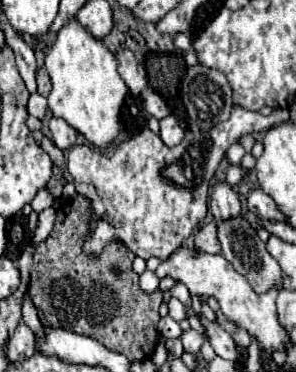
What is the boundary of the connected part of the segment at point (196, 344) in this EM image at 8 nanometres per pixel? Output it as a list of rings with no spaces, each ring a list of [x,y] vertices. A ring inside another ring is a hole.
[[[195,329],[185,331],[185,333],[181,335],[181,341],[183,341],[185,351],[193,351],[193,353],[197,353],[197,351],[201,349],[201,345],[203,345],[203,337],[201,337]]]

